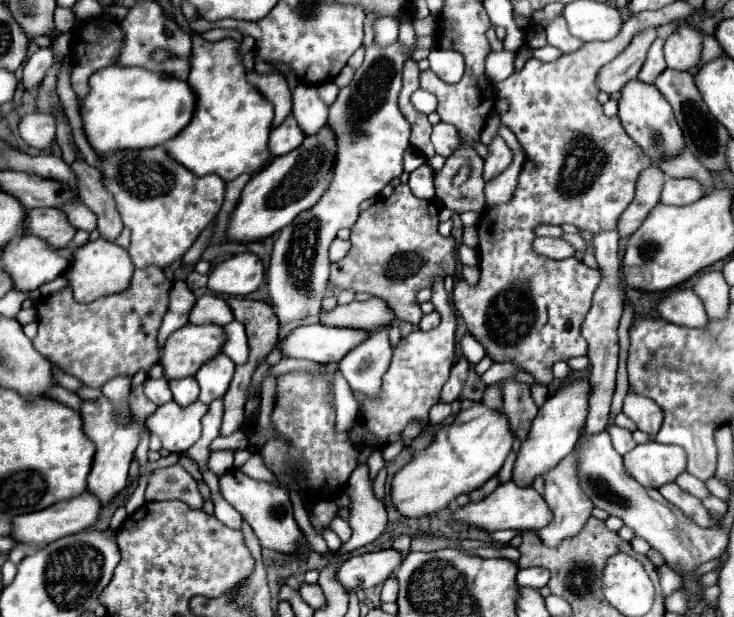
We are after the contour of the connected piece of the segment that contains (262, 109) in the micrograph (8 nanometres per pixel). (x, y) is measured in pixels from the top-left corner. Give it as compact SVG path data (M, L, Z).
M194 34L188 84L196 94L194 116L178 136L164 144L164 150L192 174L218 174L224 182L234 180L242 172L254 174L266 166L270 162L268 134L274 110L272 104L246 82L238 42L232 38L206 42Z

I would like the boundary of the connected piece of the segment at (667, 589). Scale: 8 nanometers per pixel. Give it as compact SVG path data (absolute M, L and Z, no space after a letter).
M666 564L662 565L658 569L660 585L664 594L664 597L668 597L674 591L682 588L681 576L671 570Z

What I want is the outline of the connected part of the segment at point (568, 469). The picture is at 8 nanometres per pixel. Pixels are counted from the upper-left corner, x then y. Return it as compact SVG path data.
M582 440L578 442L578 446L576 446L574 452L570 452L564 460L560 460L560 464L556 468L552 468L552 470L546 472L546 478L544 478L544 486L546 486L544 498L548 500L548 506L550 506L554 518L552 518L552 522L548 526L536 530L536 534L542 538L542 542L546 546L556 546L564 538L578 534L582 530L582 526L586 524L586 520L590 518L592 510L594 510L592 500L588 500L586 492L578 484L578 468L576 468L578 462L576 460L578 460L578 448L580 446L582 446Z

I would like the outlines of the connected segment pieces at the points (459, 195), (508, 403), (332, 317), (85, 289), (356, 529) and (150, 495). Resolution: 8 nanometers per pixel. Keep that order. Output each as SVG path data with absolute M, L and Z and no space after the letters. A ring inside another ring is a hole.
M462 148L458 150L460 154L454 154L446 160L444 168L440 172L436 172L436 196L444 202L446 208L462 214L466 210L476 210L482 212L486 202L484 202L484 180L482 180L482 166L484 160L472 152L470 148ZM468 152L468 154L462 154ZM470 166L470 176L464 184L454 186L452 180L458 174L460 168Z
M508 380L508 382L504 382L502 390L504 390L504 412L510 418L516 438L520 442L524 442L528 436L528 424L534 420L538 406L534 404L534 400L530 396L528 384Z
M372 298L368 302L350 302L350 304L338 304L332 310L320 310L318 312L318 324L328 324L336 328L378 328L388 326L394 320L394 312L386 306L384 300Z
M98 238L96 242L86 242L80 248L72 248L72 262L70 262L70 268L66 270L64 276L70 282L74 298L82 304L88 304L100 296L108 296L108 294L126 290L130 284L132 272L134 272L134 264L128 256L128 250L120 248L114 242Z
M368 464L356 466L346 484L346 492L352 498L350 504L352 538L346 544L342 544L338 552L334 552L336 556L350 554L352 550L374 542L386 528L386 508L376 508L376 496L368 482Z
M168 466L162 470L156 470L148 474L148 488L146 488L146 500L180 500L188 504L190 508L204 506L204 498L198 490L198 482L180 466Z

